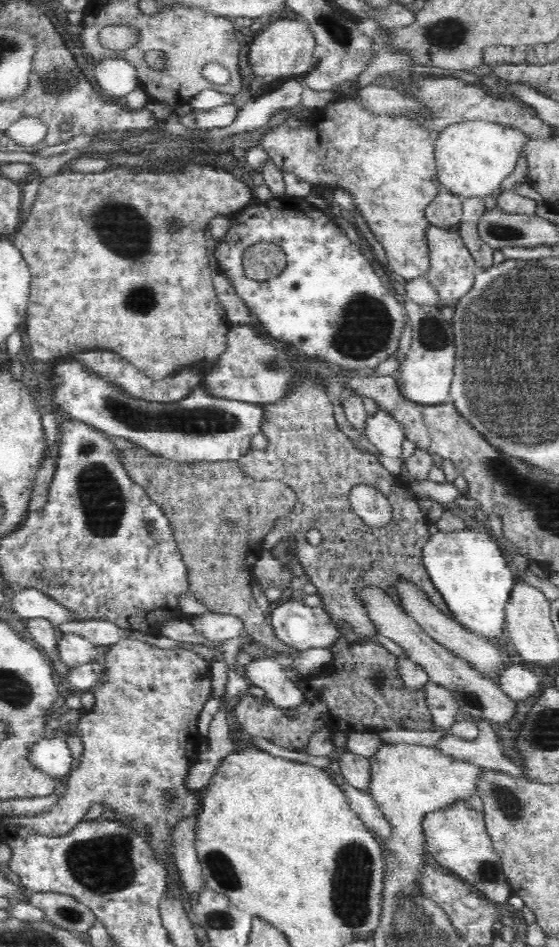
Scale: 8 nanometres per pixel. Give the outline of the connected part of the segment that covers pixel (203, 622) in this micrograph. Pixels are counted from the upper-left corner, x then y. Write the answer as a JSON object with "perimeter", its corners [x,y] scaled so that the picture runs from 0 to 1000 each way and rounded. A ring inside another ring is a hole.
{"perimeter":[[[377,645],[347,648],[336,657],[372,677],[403,677],[428,673],[436,663],[433,654]]]}

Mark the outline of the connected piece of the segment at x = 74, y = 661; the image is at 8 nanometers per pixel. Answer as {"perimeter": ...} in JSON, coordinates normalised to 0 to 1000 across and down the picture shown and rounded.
{"perimeter":[[[111,669],[111,675],[102,679],[102,686],[107,700],[113,703],[123,703],[127,706],[145,701],[181,697],[172,695],[175,693],[172,681],[157,678],[141,669]]]}

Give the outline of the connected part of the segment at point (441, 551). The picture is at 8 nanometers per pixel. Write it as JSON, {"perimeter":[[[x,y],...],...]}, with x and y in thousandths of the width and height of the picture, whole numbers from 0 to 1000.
{"perimeter":[[[852,558],[826,562],[784,561],[758,574],[755,590],[769,612],[812,647],[812,656],[859,672],[886,673],[898,667],[907,636],[921,615],[884,568]]]}

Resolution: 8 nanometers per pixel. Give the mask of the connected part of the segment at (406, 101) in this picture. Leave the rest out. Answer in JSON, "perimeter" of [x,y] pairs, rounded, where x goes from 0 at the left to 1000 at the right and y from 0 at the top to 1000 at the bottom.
{"perimeter":[[[662,89],[646,92],[637,102],[667,119],[730,124],[755,116],[755,109],[728,100],[719,101],[705,94]]]}

